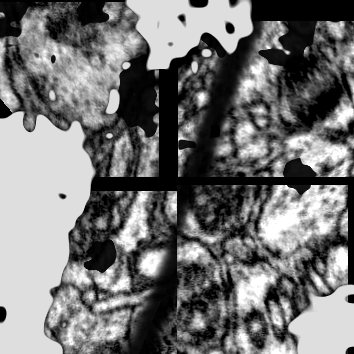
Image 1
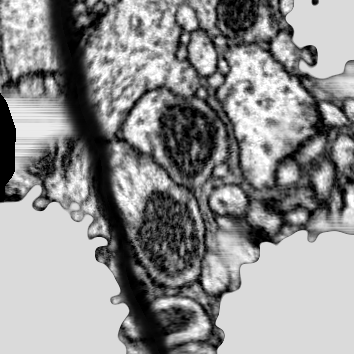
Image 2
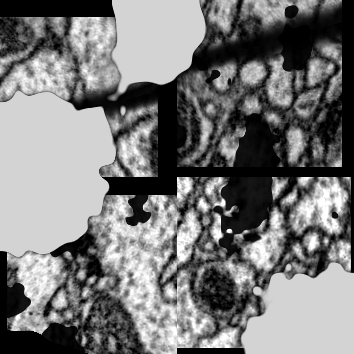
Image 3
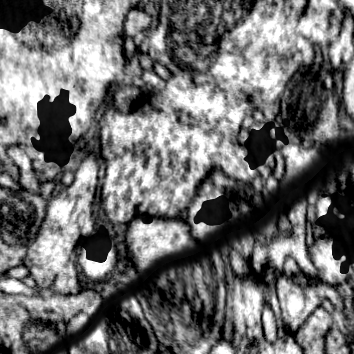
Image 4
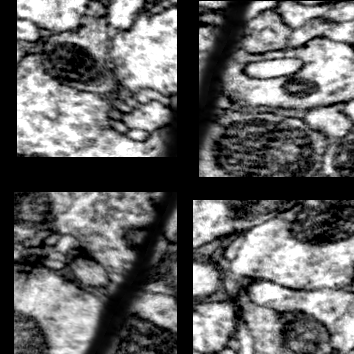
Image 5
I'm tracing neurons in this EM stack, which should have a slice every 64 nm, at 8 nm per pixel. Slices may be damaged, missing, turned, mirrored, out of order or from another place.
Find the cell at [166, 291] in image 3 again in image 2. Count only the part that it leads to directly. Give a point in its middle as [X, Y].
[187, 17]

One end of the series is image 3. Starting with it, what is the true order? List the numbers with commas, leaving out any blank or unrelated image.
3, 2, 4, 5, 1

